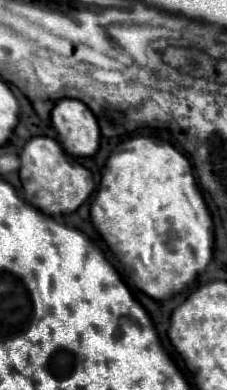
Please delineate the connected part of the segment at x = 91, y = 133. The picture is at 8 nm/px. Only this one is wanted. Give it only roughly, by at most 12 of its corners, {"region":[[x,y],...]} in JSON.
{"region":[[61,99],[51,123],[63,149],[91,157],[99,125],[77,99]]}

